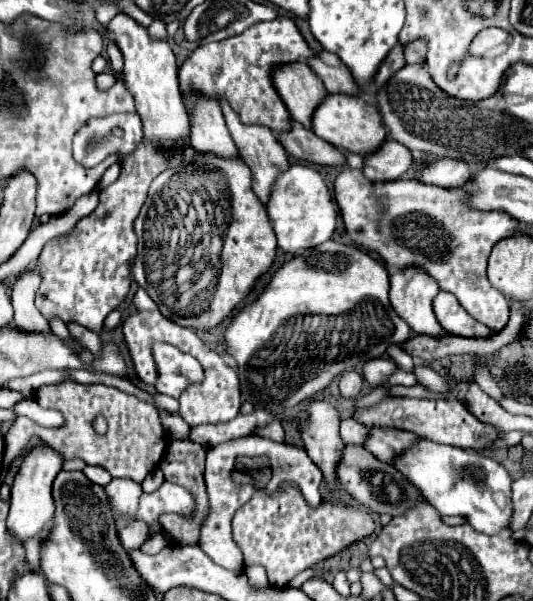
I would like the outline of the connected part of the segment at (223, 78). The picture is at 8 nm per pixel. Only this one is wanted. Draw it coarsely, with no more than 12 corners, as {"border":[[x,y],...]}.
{"border":[[290,17],[196,47],[180,93],[226,99],[242,123],[290,131],[272,83],[318,53]]}

